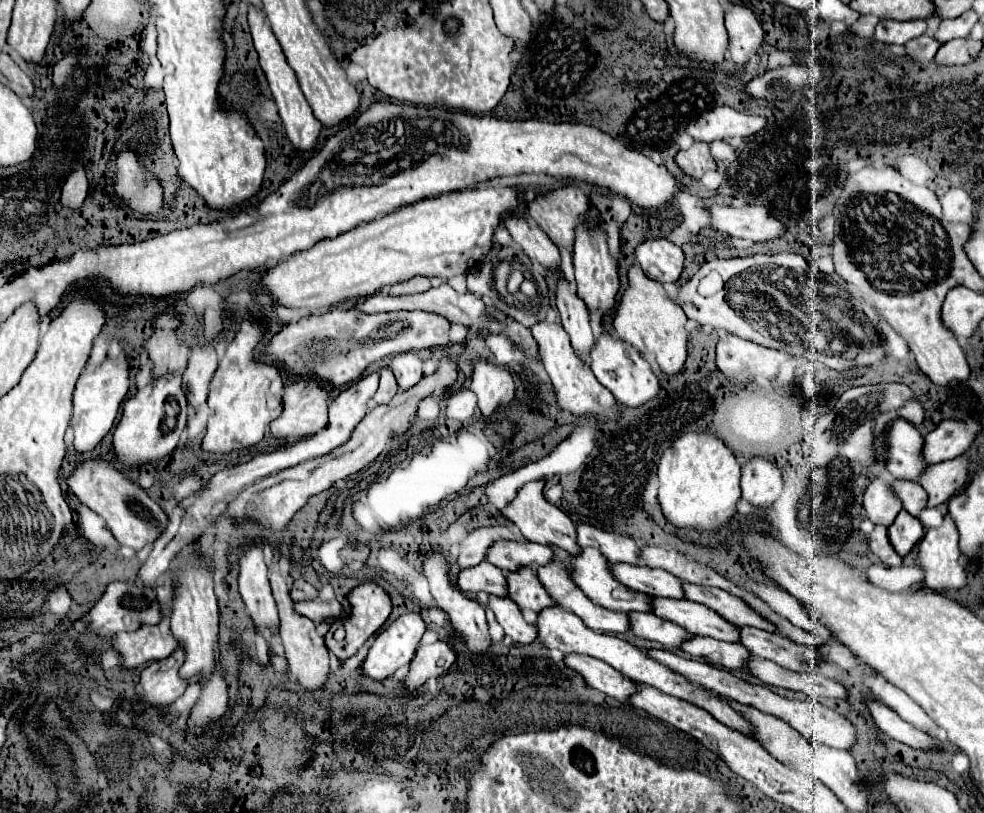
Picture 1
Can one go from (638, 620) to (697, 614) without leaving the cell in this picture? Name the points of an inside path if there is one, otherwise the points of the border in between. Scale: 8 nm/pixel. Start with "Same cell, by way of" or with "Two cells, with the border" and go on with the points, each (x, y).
Two cells, with the border (652, 612), (660, 618), (679, 624), (683, 629), (691, 633), (692, 636)

